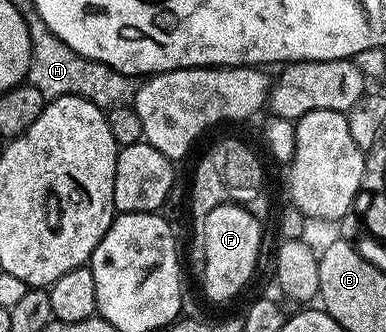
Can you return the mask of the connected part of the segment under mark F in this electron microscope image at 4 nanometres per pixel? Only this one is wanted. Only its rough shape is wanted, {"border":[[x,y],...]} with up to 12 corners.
{"border":[[240,204],[206,214],[204,292],[232,300],[256,272],[260,224]]}

